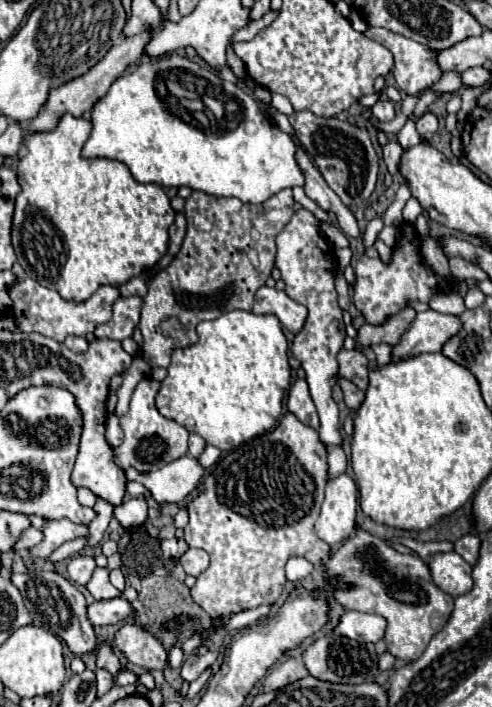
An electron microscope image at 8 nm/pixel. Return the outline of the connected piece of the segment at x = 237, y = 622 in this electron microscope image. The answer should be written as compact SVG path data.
M265 604L253 609L241 611L231 617L223 626L218 626L217 629L224 629L230 632L246 628L253 625L258 619L268 616L271 609L272 604Z

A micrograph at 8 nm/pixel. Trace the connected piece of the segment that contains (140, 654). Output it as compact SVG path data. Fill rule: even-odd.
M125 624L117 634L115 634L115 642L117 648L121 648L121 652L135 664L135 666L143 666L147 670L157 670L157 668L165 668L165 648L161 646L161 642L157 638L153 638L147 630L143 630L137 624Z

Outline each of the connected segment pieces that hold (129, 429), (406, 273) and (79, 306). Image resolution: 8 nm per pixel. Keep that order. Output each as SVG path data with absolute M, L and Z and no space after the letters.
M153 378L141 380L131 396L127 414L121 416L121 428L125 432L125 438L123 444L115 448L115 464L121 470L135 468L139 472L151 472L187 454L189 432L175 420L167 420L165 416L161 416L159 410L155 408L155 396L159 392L159 386L161 384Z
M401 224L401 238L393 248L391 264L383 264L381 258L361 256L355 266L355 296L353 304L363 312L365 320L371 324L383 324L391 314L403 310L411 300L429 302L429 298L439 290L441 278L435 276L421 260L415 230L411 224Z
M13 264L11 272L15 274L15 284L9 288L11 308L5 312L9 318L15 320L21 332L37 332L57 342L63 342L67 336L87 336L99 324L111 320L111 306L119 298L119 290L113 286L101 286L89 300L85 302L67 302L55 290L41 286L39 282L31 280L19 264Z

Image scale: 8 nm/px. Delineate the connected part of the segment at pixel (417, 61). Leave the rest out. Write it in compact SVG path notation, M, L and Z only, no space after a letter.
M367 28L367 36L393 52L393 76L397 88L405 94L421 96L443 76L441 68L437 68L437 52L431 48L425 48L423 44L417 44L401 34L389 32L387 28Z

